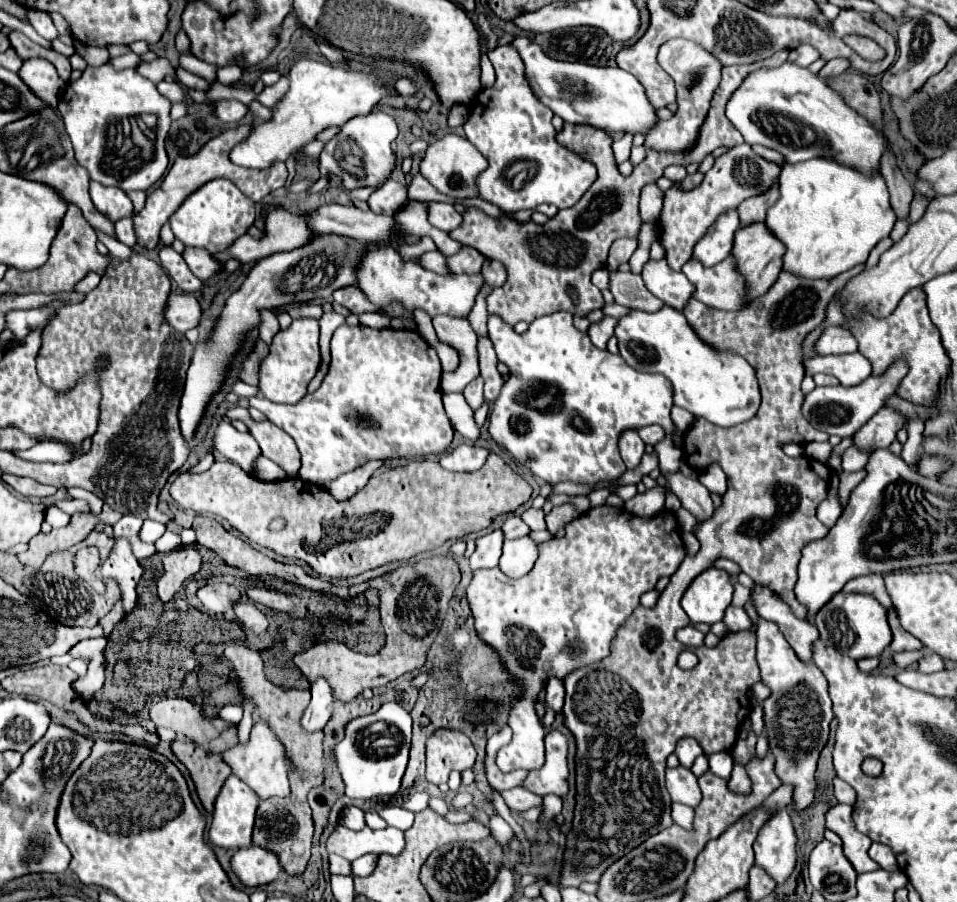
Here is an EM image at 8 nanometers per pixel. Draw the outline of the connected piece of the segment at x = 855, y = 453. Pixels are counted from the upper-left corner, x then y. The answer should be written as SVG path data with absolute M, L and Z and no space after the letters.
M850 447L842 455L842 469L848 473L864 469L868 463L868 451L858 451L856 447Z

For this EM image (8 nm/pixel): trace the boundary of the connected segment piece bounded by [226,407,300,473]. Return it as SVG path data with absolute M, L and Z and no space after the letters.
M236 407L227 411L226 416L229 419L238 419L248 425L250 433L258 441L262 455L278 463L282 469L288 473L300 469L300 451L296 449L296 443L288 433L284 433L280 427L274 427L270 421L254 421L248 415L248 409Z

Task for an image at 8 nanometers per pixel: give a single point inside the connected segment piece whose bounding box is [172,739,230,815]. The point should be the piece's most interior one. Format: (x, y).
(208, 772)

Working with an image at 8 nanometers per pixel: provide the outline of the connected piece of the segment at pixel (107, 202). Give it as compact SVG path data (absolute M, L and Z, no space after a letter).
M92 181L90 183L90 197L92 197L94 207L100 213L104 213L112 223L116 223L118 219L134 215L132 201L128 199L128 195L122 189L104 187L104 185Z

